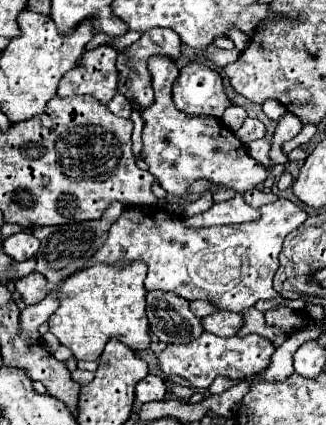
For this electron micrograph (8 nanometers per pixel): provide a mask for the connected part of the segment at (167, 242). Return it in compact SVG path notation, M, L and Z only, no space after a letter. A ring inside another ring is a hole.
M277 199L275 203L263 205L261 207L261 219L255 223L241 223L241 225L219 225L207 227L207 229L193 229L185 225L183 217L177 217L175 213L167 213L165 209L161 209L159 205L133 205L133 207L125 207L123 213L119 215L119 219L111 225L109 229L109 237L103 243L103 247L91 257L91 265L95 265L95 261L99 263L107 263L107 265L115 265L119 261L145 261L149 265L149 273L147 273L147 291L169 291L175 293L187 301L195 301L195 299L207 299L213 305L217 305L219 309L227 309L227 311L245 311L249 307L253 307L259 299L273 299L279 297L273 291L273 273L279 267L279 253L281 253L281 245L285 241L285 237L295 231L299 225L303 225L307 219L307 213L287 201L287 199ZM241 233L255 233L255 241L249 245L241 245Z

